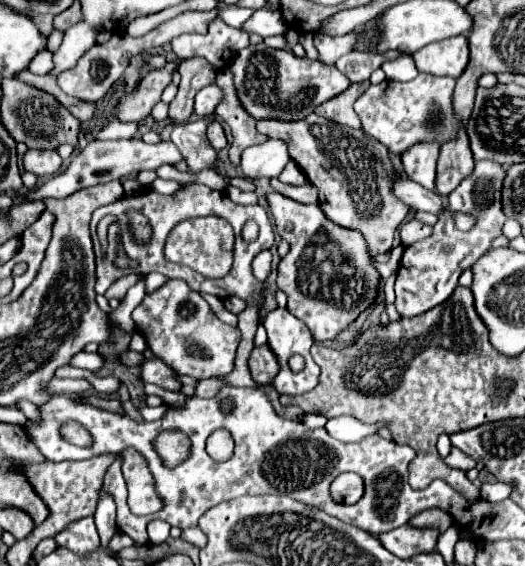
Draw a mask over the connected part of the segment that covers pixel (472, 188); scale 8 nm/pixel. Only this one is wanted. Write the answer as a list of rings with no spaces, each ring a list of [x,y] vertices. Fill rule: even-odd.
[[[476,161],[474,173],[462,179],[462,183],[448,195],[448,211],[464,211],[478,217],[478,223],[470,231],[458,231],[450,219],[450,213],[440,215],[434,231],[428,239],[412,243],[404,249],[400,269],[396,275],[396,309],[402,317],[416,317],[428,309],[444,303],[458,285],[460,273],[482,257],[492,239],[502,235],[506,215],[500,205],[500,187],[504,179],[504,167],[494,161]]]

